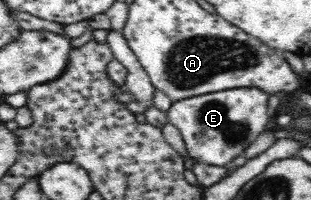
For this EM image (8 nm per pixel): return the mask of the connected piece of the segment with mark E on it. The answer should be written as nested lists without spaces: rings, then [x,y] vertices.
[[[238,88],[173,102],[165,111],[165,119],[183,137],[185,169],[191,170],[194,165],[225,167],[244,156],[245,149],[269,125],[268,100],[257,88]]]

